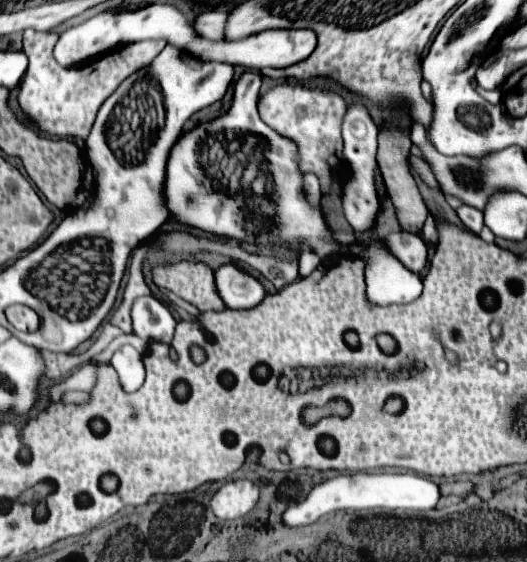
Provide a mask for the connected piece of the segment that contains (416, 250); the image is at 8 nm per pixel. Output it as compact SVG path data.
M399 231L385 237L385 243L393 253L397 253L397 259L407 265L407 269L421 273L421 269L427 265L427 247L425 241L419 235Z

